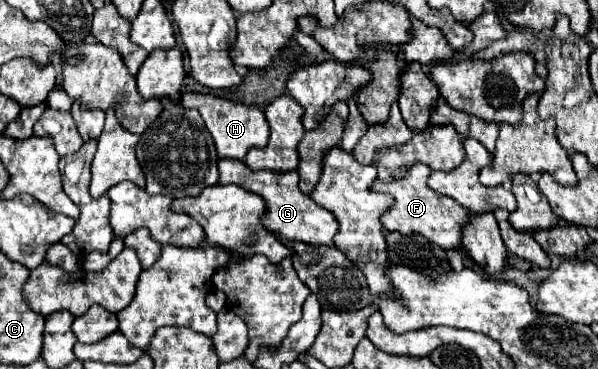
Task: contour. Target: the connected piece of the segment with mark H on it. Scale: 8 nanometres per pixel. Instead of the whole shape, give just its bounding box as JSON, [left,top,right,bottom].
[184,92,270,160]

